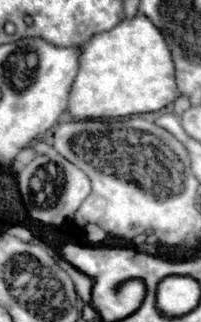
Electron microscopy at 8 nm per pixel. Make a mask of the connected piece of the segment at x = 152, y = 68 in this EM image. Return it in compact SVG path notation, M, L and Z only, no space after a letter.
M144 16L122 20L116 28L78 46L80 70L72 84L68 112L74 120L106 120L158 112L178 98L174 64L160 30Z

